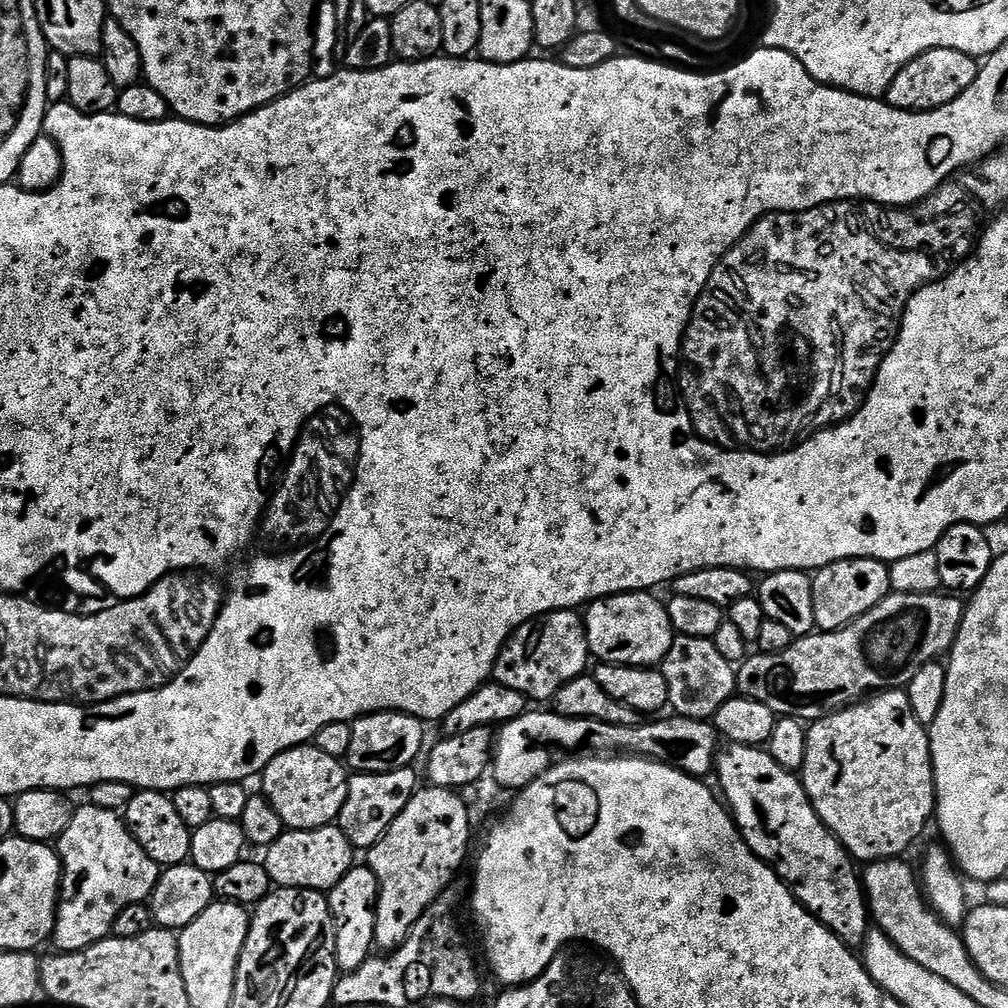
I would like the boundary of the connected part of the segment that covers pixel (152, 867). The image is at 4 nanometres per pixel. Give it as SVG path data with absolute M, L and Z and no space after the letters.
M91 802L85 808L77 807L70 818L70 826L60 835L58 841L60 853L60 902L56 906L56 925L51 939L56 940L60 952L81 952L94 946L100 940L112 936L114 918L126 910L126 906L143 904L151 897L160 881L161 865L156 864L142 846L132 837L132 832L124 822L121 813L102 810Z

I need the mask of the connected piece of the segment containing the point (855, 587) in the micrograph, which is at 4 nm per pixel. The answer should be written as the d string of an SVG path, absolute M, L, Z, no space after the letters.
M839 560L812 576L814 622L821 632L836 632L866 614L892 592L889 565L882 560Z

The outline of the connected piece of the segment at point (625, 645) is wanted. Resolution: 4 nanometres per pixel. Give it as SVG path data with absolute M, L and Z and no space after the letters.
M651 591L624 592L621 596L607 596L605 600L594 600L587 605L583 622L588 635L588 650L599 663L650 668L663 662L672 645L674 633L667 607L663 603L659 604L652 596L655 595Z

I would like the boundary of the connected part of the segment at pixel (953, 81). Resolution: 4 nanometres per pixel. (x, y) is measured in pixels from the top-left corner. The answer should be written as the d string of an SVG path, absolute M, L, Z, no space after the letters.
M935 48L914 58L900 71L898 78L894 78L894 82L890 82L886 93L886 102L892 108L901 108L903 112L933 112L935 108L946 106L950 102L954 102L954 98L961 96L975 82L977 71L977 57L967 56L958 50Z

